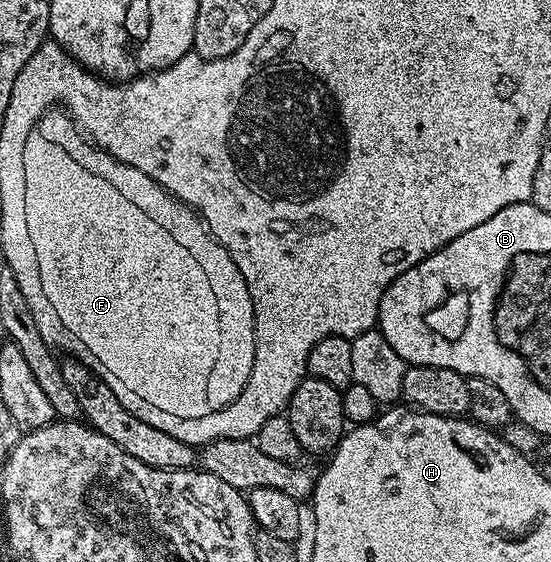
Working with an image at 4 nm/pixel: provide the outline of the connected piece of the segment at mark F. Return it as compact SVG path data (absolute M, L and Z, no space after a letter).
M51 109L40 118L43 121L43 135L59 145L47 145L47 149L41 149L41 163L23 163L25 226L29 228L29 241L33 241L33 249L37 252L41 282L43 287L47 287L47 295L51 295L51 303L55 303L55 311L63 315L63 323L67 323L75 335L83 335L83 343L87 343L87 347L91 347L91 351L95 351L95 355L99 355L99 359L103 359L103 363L107 363L107 367L111 367L111 371L115 371L115 375L119 375L130 391L142 400L148 400L164 413L173 413L173 417L196 419L205 417L205 413L217 413L232 403L241 389L245 389L255 356L255 314L241 269L237 269L231 254L211 236L192 208L169 194L157 181L141 173L141 169L133 169L128 163L117 161L110 153L84 138L64 110Z

